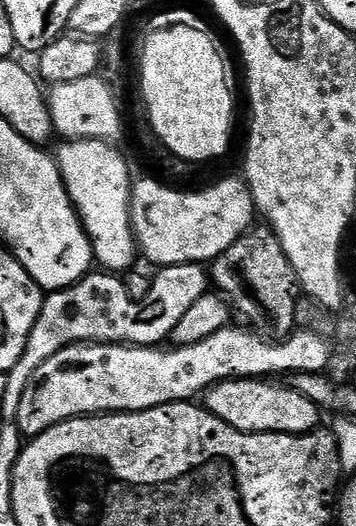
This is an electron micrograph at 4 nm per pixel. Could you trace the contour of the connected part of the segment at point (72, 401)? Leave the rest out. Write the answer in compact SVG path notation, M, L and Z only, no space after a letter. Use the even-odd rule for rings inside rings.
M229 326L218 330L218 334L210 334L210 338L202 338L202 342L194 342L194 346L133 346L131 344L72 344L69 348L58 350L58 354L54 354L46 362L42 362L42 366L38 366L38 370L32 375L32 381L28 384L28 389L22 394L22 402L18 406L18 414L16 415L16 425L20 428L21 437L31 438L42 434L46 430L50 430L50 426L58 426L67 420L73 420L79 416L98 416L106 412L141 412L142 410L150 410L157 408L163 404L178 404L181 402L192 402L197 399L196 395L207 393L208 389L213 388L215 384L220 384L224 380L247 380L249 378L276 378L279 372L288 372L287 374L295 374L297 372L318 372L323 373L324 368L332 360L332 348L329 337L318 336L313 332L305 332L303 330L293 331L292 335L287 338L272 339L265 338L263 335L257 334L255 331L249 330L244 326Z

